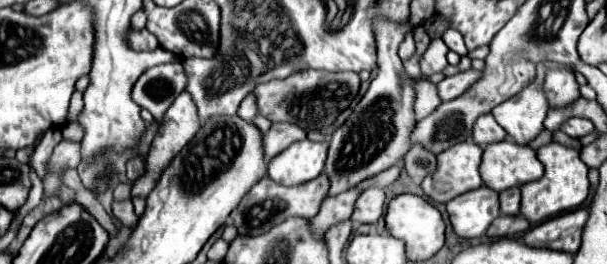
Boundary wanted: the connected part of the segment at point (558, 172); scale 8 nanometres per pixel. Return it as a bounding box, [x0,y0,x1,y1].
[521,143,591,223]

